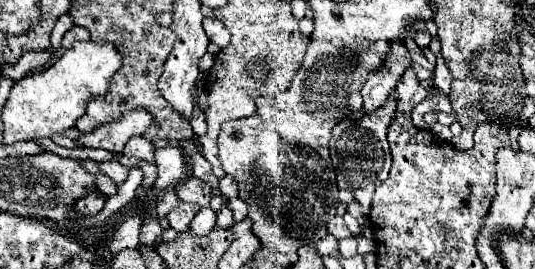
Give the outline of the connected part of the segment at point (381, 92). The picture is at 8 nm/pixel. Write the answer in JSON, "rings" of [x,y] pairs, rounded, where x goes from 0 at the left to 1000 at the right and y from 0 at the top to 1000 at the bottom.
{"rings":[[[746,141],[731,149],[731,201],[723,201],[723,223],[708,260],[697,260],[675,335],[675,357],[682,372],[682,416],[697,416],[716,379],[723,379],[727,342],[738,327],[742,297],[750,290],[753,260],[768,245],[768,201],[757,178],[757,156]]]}

